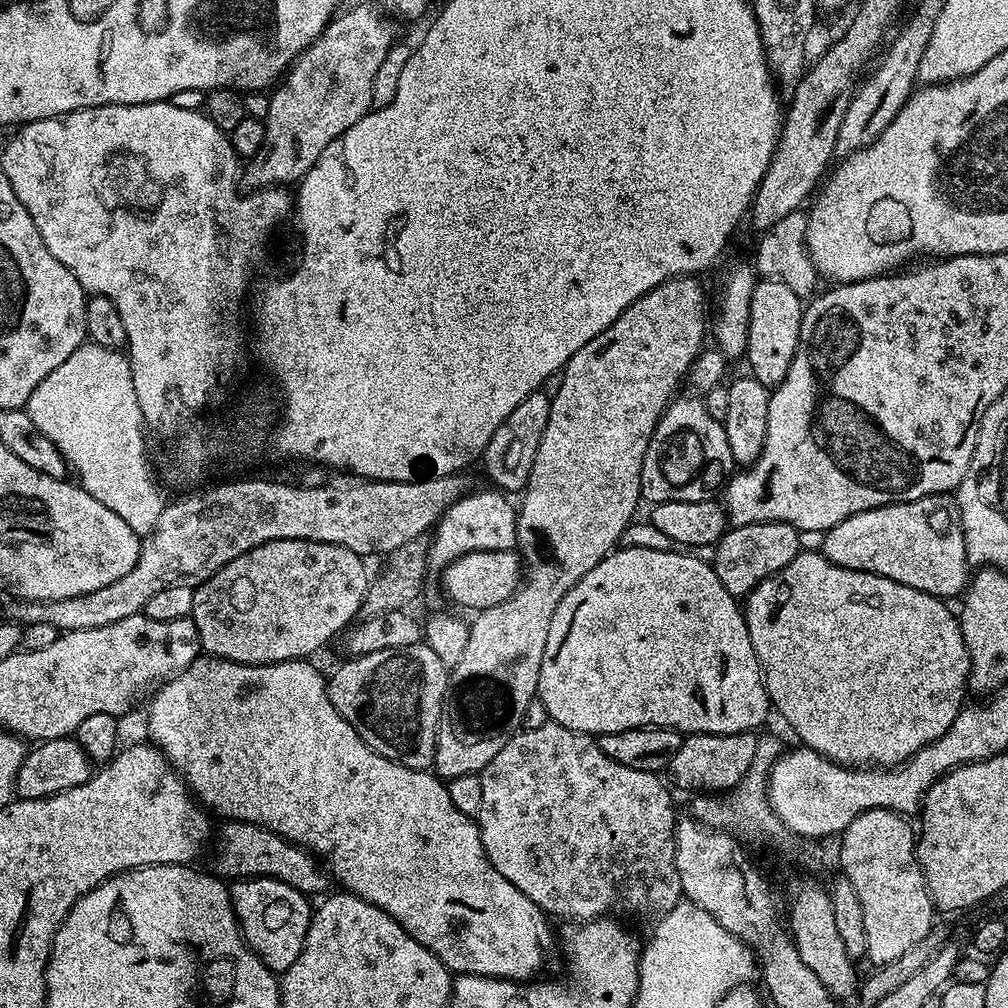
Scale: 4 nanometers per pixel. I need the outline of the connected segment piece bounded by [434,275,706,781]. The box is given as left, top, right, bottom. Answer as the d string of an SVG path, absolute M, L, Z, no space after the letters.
M695 275L676 276L673 280L663 280L654 290L650 290L642 298L638 298L631 304L609 328L602 330L598 338L586 342L578 354L574 354L568 360L568 365L562 369L562 386L558 394L550 397L550 418L546 418L546 430L542 430L542 438L538 442L537 453L534 454L533 465L530 466L528 483L525 485L522 495L518 500L518 515L516 518L516 548L522 561L522 583L516 593L504 602L498 602L498 606L490 606L482 612L475 613L470 624L470 638L466 642L466 651L462 658L451 665L448 674L448 695L444 698L444 709L440 711L440 728L436 731L436 758L434 772L437 777L445 781L453 780L462 774L479 774L487 764L510 742L510 738L521 731L526 714L526 706L537 699L536 687L538 686L538 670L542 666L542 653L546 651L546 634L550 630L550 618L554 618L554 610L558 610L558 602L571 588L579 582L598 562L602 562L609 552L620 544L620 535L626 530L628 524L633 523L636 512L636 503L641 503L640 495L640 471L644 455L648 449L648 440L654 434L654 430L660 421L660 415L664 409L672 403L677 395L680 382L687 377L688 370L695 358L705 347L706 320L704 324L704 288L699 284Z

